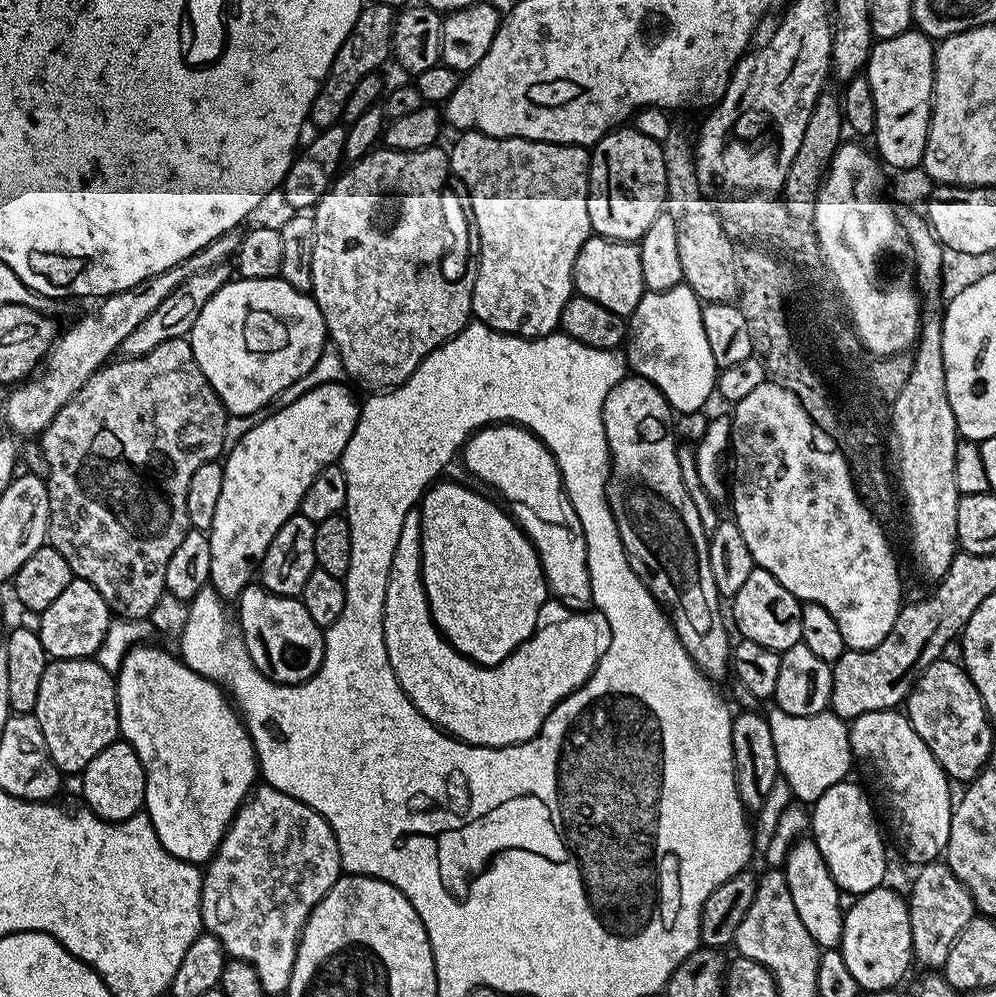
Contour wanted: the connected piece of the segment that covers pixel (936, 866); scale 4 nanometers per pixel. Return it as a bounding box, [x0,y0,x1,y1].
[907,862,974,970]

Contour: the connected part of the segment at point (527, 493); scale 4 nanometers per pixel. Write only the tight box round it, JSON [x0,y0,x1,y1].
[462,422,576,528]

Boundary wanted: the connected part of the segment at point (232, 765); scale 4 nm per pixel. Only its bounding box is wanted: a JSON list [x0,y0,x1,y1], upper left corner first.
[115,642,258,866]

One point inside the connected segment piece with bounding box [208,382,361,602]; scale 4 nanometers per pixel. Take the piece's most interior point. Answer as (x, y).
(267, 471)

